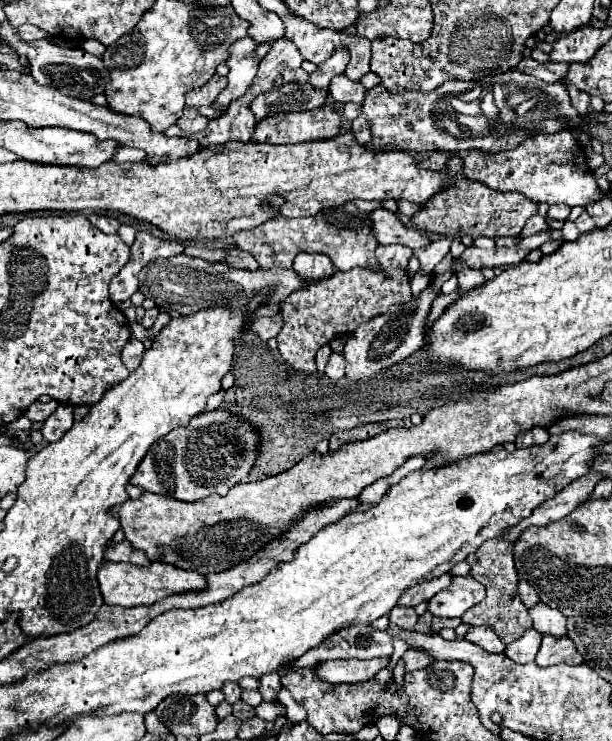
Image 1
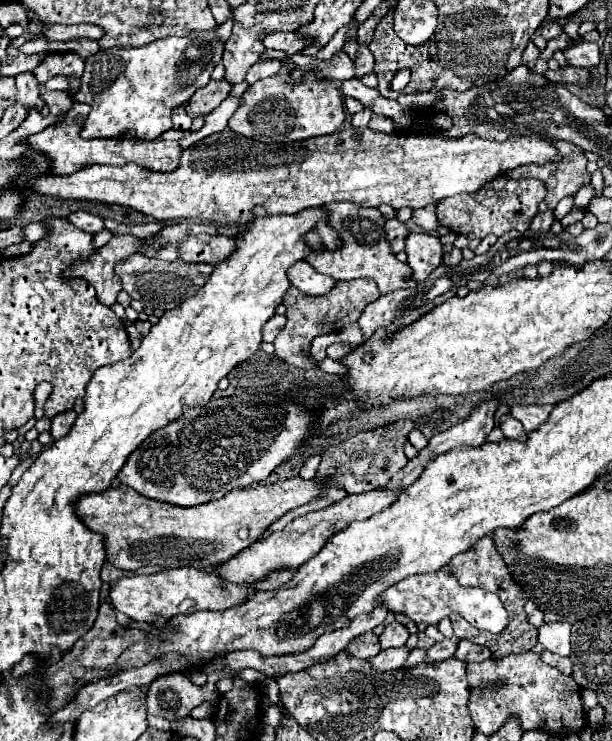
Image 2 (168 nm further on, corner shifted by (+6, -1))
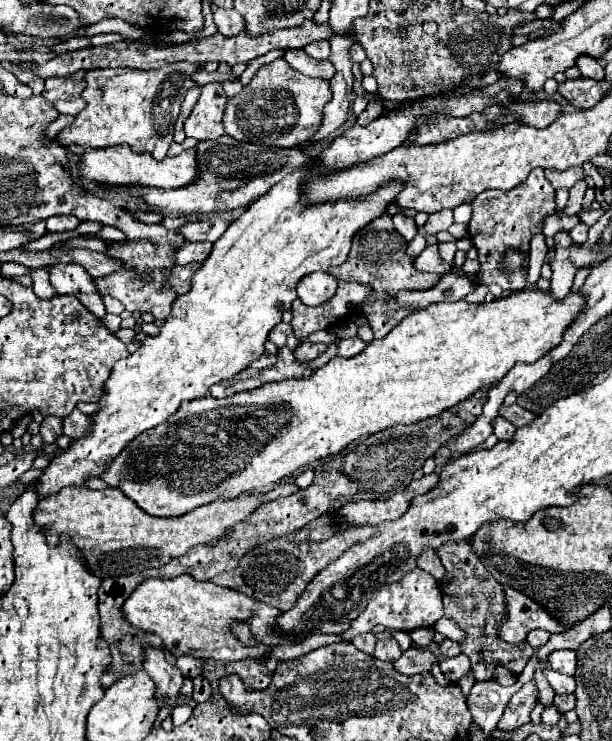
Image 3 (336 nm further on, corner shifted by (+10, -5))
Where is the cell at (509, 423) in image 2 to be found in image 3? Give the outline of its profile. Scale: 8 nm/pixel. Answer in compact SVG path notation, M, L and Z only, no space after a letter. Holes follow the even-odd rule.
M500 415L494 419L494 435L500 441L510 441L514 437L514 431L516 431L516 427L512 423L508 423L508 419L504 419Z

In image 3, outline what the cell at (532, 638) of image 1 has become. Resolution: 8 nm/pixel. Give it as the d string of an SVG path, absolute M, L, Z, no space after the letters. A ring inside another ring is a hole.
M553 669L544 670L544 674L553 688L554 692L558 695L574 693L576 688L575 679L567 675L563 675Z

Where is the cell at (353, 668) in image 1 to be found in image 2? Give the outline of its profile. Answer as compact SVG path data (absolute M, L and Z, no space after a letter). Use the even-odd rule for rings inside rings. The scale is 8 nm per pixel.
M396 647L396 649L386 649L380 651L376 657L370 659L370 665L376 671L392 671L392 669L400 669L406 659L408 659L408 647Z

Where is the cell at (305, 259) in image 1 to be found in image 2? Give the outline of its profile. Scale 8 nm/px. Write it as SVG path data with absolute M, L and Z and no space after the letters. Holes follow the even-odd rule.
M298 261L288 269L288 279L290 283L300 289L306 295L326 295L336 281L328 275L318 273L310 263L306 261Z

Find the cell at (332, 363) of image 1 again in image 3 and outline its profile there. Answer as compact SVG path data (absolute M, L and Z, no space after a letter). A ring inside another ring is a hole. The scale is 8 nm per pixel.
M358 337L342 339L342 341L338 341L338 357L354 357L354 355L360 353L364 347L366 347L366 343L360 341Z

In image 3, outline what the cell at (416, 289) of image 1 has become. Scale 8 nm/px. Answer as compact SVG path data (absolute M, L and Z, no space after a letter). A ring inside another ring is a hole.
M428 245L416 259L414 259L414 267L420 271L432 271L438 275L448 273L452 267L448 263L444 263L438 255L438 245Z

